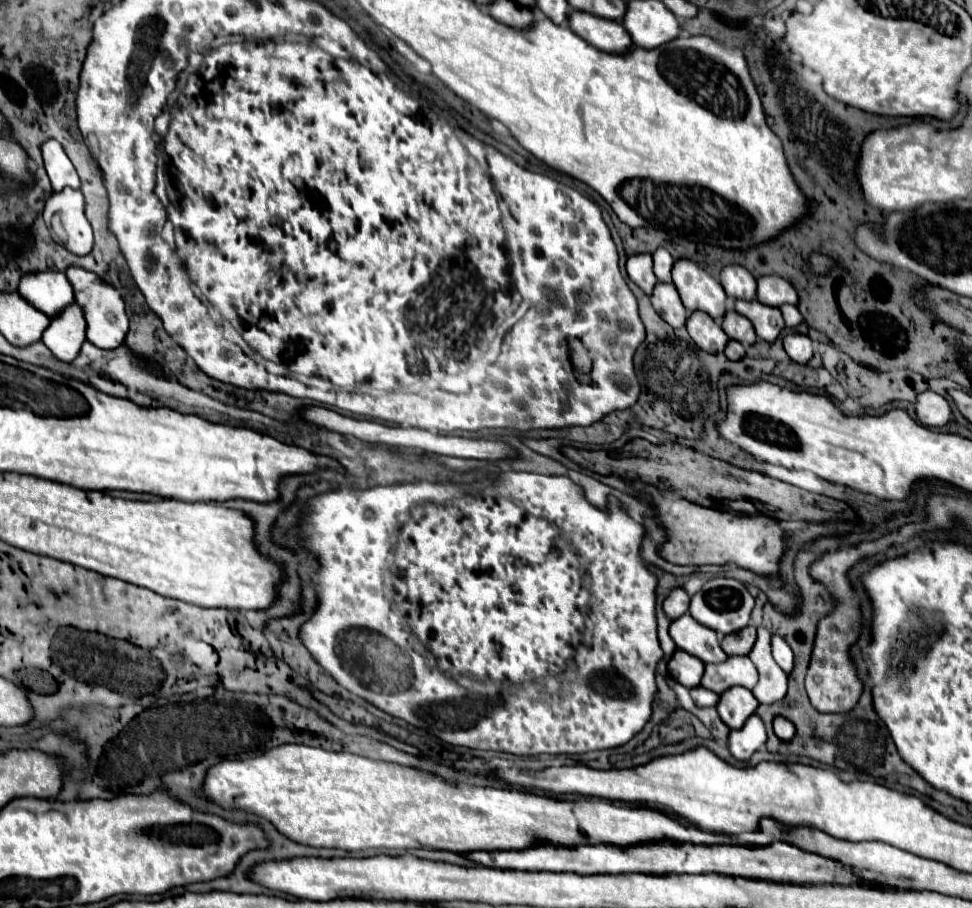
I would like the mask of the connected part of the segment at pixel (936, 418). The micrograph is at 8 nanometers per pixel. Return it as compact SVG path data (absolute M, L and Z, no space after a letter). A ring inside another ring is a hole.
M937 392L919 394L919 398L915 402L915 410L917 410L917 420L923 426L941 428L947 422L951 422L951 418L953 418L953 412L951 412L947 398Z

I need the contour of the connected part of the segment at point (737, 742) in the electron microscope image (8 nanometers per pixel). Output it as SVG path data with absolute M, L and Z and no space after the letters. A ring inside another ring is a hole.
M753 714L743 728L731 730L729 734L729 748L737 760L749 760L753 752L765 748L765 742L767 742L767 730L759 714Z

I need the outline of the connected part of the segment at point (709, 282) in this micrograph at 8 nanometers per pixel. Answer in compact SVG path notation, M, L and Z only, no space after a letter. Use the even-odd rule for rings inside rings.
M677 260L673 266L673 284L677 286L687 310L703 310L719 320L725 314L723 286L691 260Z

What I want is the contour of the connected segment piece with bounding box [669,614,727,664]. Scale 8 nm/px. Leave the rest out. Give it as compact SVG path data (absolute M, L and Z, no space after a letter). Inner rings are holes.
M683 614L683 618L673 620L669 634L675 640L677 648L683 648L685 652L697 656L705 664L707 662L723 662L727 658L727 654L719 646L717 632L707 626L701 626L689 614Z

